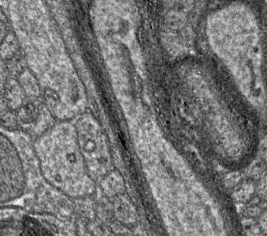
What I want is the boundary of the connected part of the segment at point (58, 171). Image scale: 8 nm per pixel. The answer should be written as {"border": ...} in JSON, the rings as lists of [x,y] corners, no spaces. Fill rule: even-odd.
{"border":[[[56,121],[45,133],[34,138],[33,148],[45,180],[69,198],[76,199],[99,194],[98,182],[89,176],[80,152],[74,121]]]}

